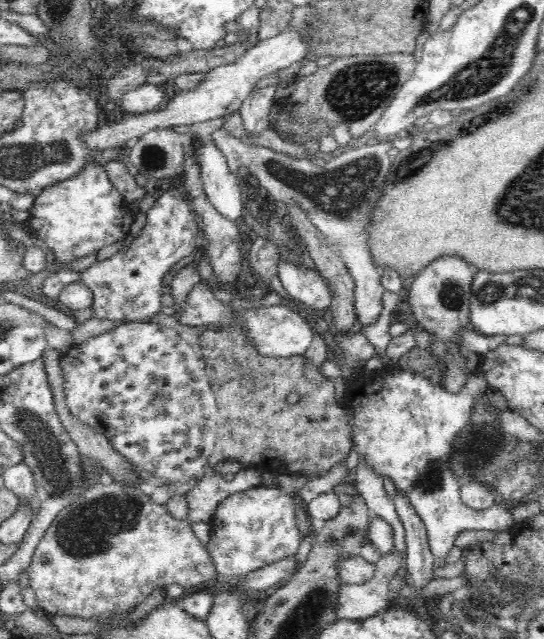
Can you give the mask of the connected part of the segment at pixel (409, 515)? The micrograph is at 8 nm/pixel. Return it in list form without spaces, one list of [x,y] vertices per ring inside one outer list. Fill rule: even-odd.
[[[396,493],[394,500],[396,511],[405,526],[407,541],[407,565],[408,578],[406,586],[413,590],[423,590],[434,579],[436,559],[431,552],[429,539],[424,522],[417,516],[415,509],[405,494]]]

